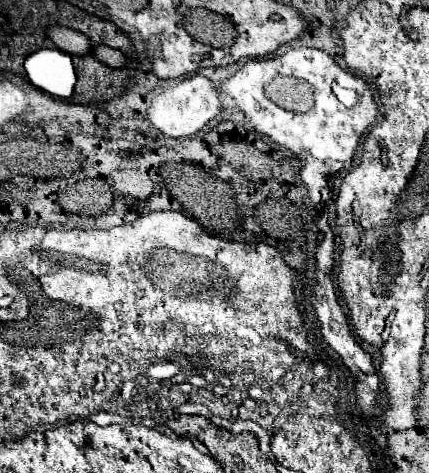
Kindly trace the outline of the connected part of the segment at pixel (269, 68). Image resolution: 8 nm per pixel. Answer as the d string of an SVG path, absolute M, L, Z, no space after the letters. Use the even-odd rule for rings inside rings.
M291 49L275 59L251 59L225 81L219 91L237 101L237 107L259 133L265 133L303 159L301 177L317 209L331 197L331 175L335 174L332 172L333 159L334 162L351 163L361 135L379 115L367 81L343 71L335 59L321 49ZM287 111L297 117L287 117ZM327 161L330 175L325 165Z

